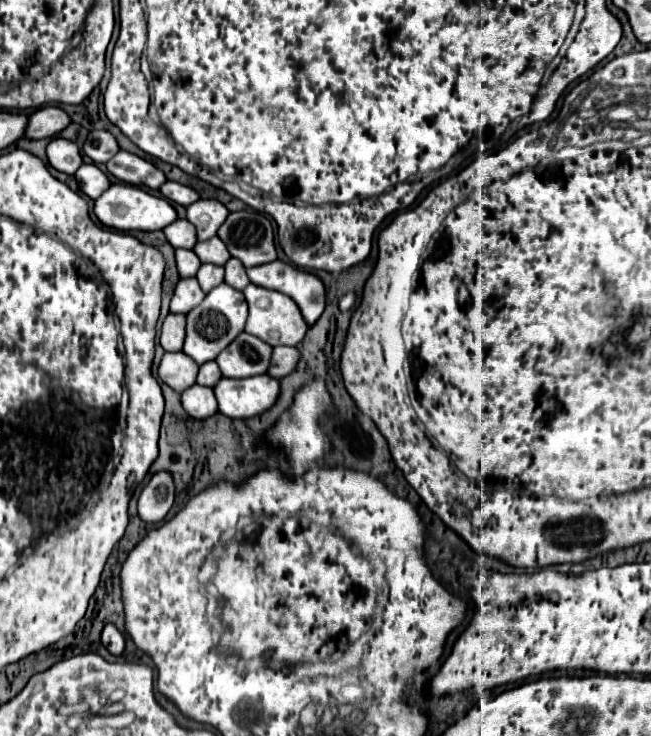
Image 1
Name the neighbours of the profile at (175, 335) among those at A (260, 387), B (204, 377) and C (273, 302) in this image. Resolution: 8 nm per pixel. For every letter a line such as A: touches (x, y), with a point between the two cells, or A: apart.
A: apart
B: apart
C: apart

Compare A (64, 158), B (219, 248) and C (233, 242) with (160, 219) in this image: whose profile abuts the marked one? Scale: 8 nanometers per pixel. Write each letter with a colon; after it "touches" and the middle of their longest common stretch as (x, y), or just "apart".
A: apart
B: apart
C: apart

